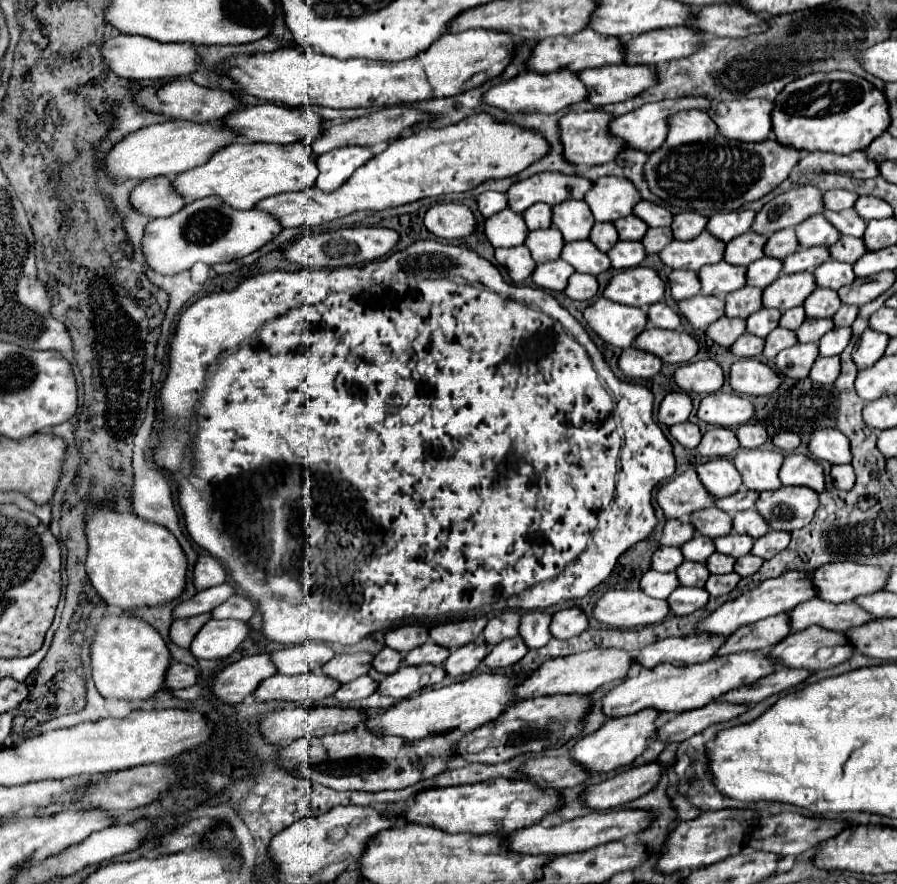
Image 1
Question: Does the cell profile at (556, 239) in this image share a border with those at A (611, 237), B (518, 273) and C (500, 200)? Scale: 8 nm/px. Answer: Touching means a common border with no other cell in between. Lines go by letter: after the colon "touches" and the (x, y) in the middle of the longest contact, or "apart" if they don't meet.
A: apart
B: touches (530, 253)
C: apart

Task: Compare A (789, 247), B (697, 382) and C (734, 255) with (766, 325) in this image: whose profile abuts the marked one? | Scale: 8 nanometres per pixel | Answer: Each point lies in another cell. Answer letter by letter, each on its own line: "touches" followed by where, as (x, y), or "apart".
A: apart
B: apart
C: apart

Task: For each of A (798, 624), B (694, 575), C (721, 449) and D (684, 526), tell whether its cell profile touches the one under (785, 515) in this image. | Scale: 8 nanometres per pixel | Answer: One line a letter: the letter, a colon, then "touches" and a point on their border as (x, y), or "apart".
A: apart
B: apart
C: apart
D: apart

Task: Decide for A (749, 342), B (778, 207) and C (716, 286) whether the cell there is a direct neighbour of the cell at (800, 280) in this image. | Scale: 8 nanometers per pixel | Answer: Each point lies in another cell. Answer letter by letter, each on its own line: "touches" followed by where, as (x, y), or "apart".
A: apart
B: apart
C: apart

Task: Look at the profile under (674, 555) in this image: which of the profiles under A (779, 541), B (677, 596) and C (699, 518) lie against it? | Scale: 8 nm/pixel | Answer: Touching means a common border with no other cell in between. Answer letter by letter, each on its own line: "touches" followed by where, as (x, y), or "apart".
A: apart
B: apart
C: apart

